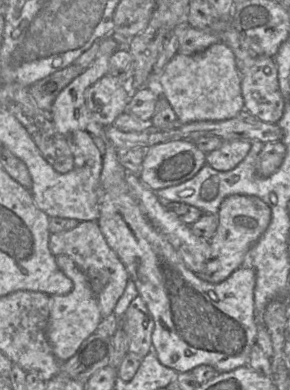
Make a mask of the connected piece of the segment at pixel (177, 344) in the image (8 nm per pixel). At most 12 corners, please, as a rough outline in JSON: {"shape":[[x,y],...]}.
{"shape":[[119,48],[54,100],[51,121],[94,176],[97,223],[178,373],[247,366],[254,268],[218,284],[189,270],[131,194],[85,91]]}

